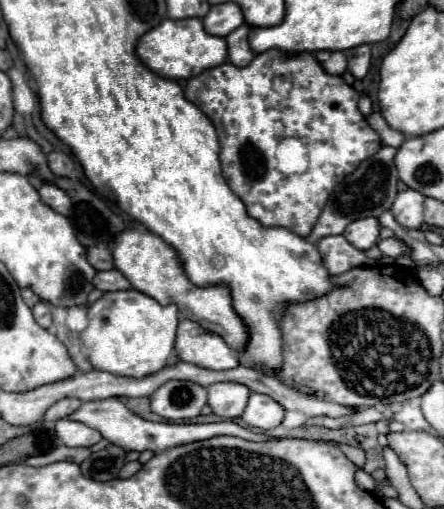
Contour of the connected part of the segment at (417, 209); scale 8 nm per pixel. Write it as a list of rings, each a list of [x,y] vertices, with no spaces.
[[[403,190],[397,194],[391,212],[395,220],[409,230],[419,230],[423,224],[423,194],[415,190]]]

